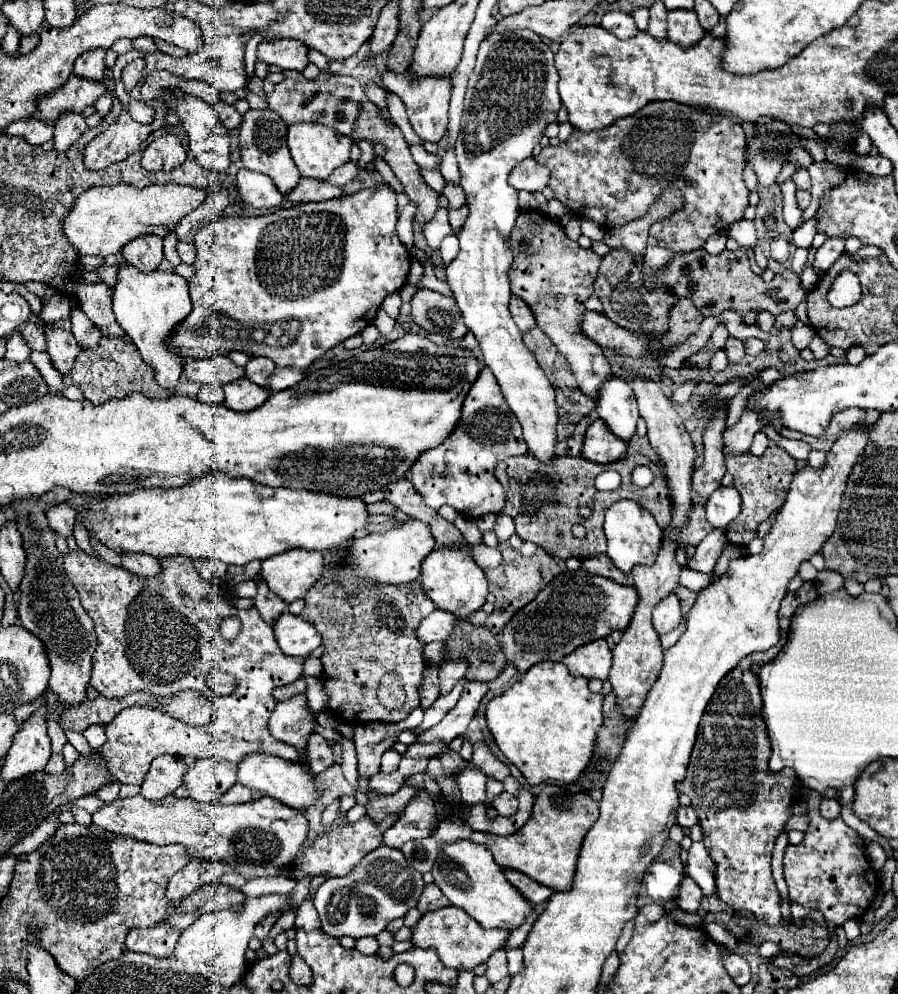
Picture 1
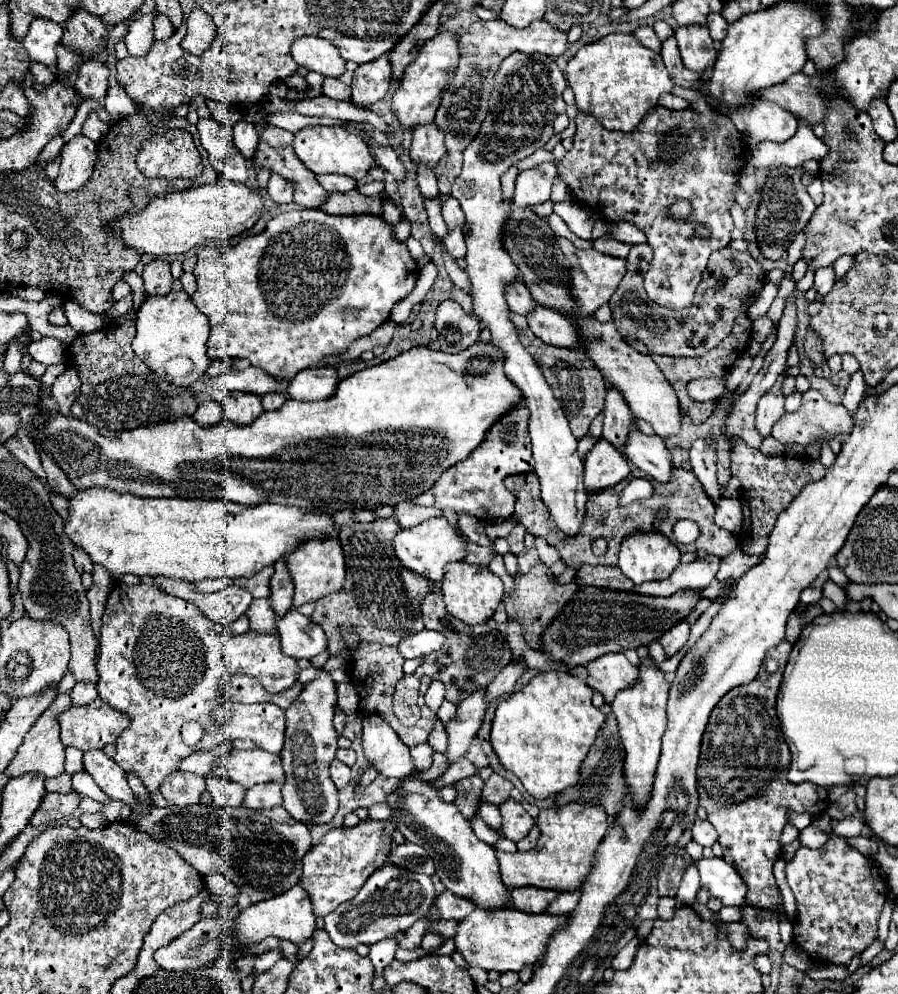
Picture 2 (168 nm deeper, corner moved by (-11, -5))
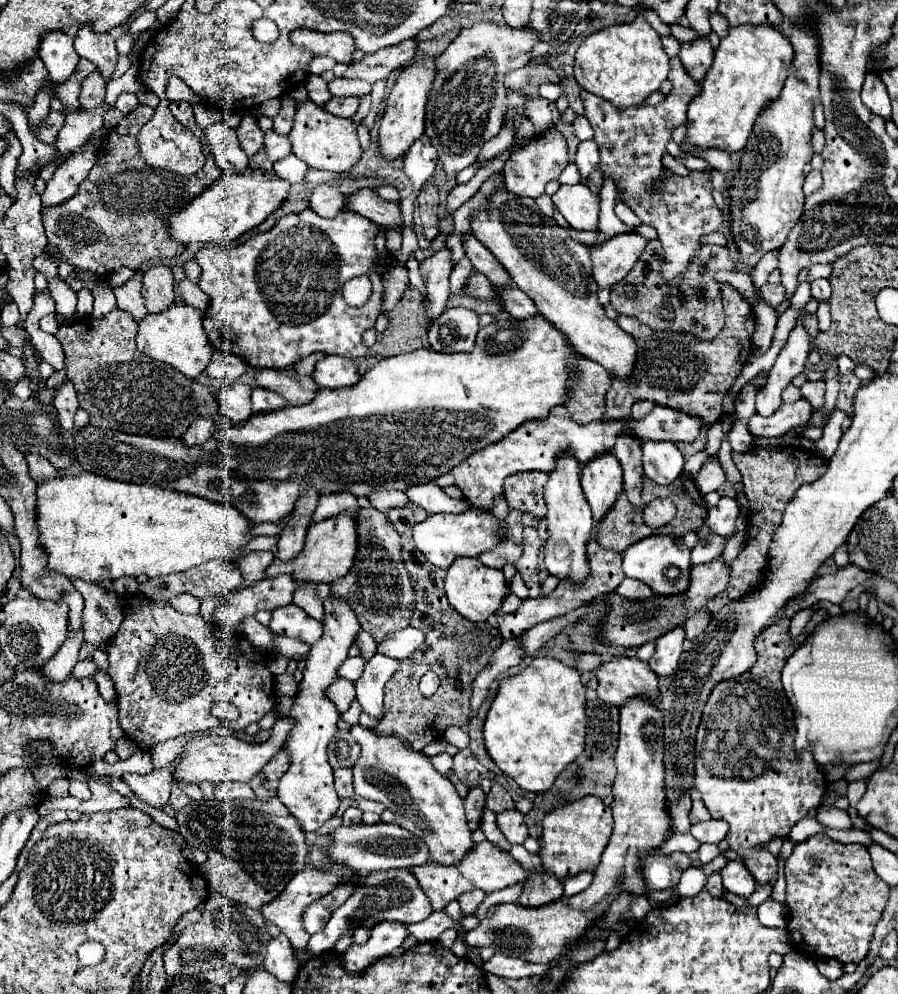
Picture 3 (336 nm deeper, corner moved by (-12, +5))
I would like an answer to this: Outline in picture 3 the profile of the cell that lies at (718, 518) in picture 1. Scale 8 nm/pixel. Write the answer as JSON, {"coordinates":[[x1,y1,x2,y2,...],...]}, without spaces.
{"coordinates":[[722,496,720,502,708,510,708,518,706,518,706,526,722,536,724,540,728,540,730,536,734,536,736,532,736,518,738,518,740,510,738,510,738,502,736,498,730,498,730,496]]}

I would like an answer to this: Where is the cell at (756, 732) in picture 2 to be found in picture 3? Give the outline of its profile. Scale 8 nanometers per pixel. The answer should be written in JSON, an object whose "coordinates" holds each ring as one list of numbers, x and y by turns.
{"coordinates":[[824,608,814,610,804,632,796,638,788,632,788,618,766,628,754,642,758,662,746,674,714,686,696,732,696,788,712,818,730,824,726,840,734,852,744,856,744,864,758,884,776,882,776,856,766,850,766,844,772,838,786,838,792,826,810,808,820,806,826,794,826,778,814,766,812,752,802,750,798,754,794,750,794,714,780,682,786,660,826,616]]}

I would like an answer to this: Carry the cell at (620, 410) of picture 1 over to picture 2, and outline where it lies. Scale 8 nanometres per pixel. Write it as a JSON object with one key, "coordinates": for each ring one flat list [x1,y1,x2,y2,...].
{"coordinates":[[635,418,631,422,627,438,629,440,623,444,627,460,633,466,645,470,651,478,655,478,659,482,669,480,669,476,671,476,671,454,667,452,663,438,641,434,637,424,635,424]]}

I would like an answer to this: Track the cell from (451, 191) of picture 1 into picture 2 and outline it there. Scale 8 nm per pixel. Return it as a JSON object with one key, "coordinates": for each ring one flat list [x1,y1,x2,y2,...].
{"coordinates":[[501,18,495,22,475,22,459,36,459,52,461,60,451,78,449,88,441,100,441,106,435,116,435,124,445,130,445,146,447,146,447,164,443,174,439,176,439,192,443,196,451,196,451,188,455,178,461,174,461,154,467,144,477,134,481,120,487,112,487,96,489,88,493,86,493,74,497,72,501,60,513,52,529,52,529,54,547,54,547,56,561,56,567,50,567,32,553,28,547,20,535,20,527,28,511,28]]}

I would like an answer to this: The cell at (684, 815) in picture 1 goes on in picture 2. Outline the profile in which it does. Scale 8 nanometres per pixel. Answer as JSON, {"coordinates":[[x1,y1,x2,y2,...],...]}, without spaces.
{"coordinates":[[695,820,693,824,693,840,701,846,713,846,717,840,717,832,709,820]]}

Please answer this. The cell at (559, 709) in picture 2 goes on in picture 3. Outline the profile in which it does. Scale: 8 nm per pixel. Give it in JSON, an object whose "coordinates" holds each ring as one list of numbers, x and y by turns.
{"coordinates":[[538,656,526,670,500,680,484,722,484,744,496,766,522,790,546,792,554,778,584,750,586,686,580,672,550,656]]}

